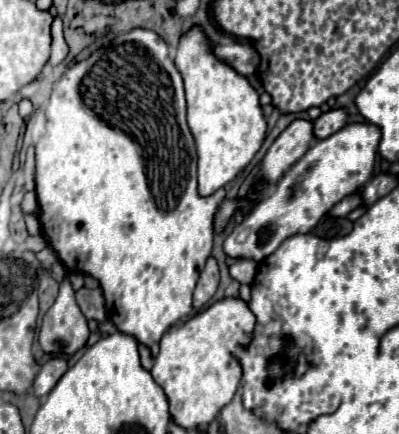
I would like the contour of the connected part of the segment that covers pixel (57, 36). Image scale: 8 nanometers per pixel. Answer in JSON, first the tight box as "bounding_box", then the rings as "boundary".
{"bounding_box":[50,16,68,66],"boundary":[[[60,16],[54,20],[54,26],[51,26],[51,34],[54,34],[54,40],[52,40],[51,44],[50,64],[56,66],[68,56],[68,44],[64,42],[62,18]]]}

